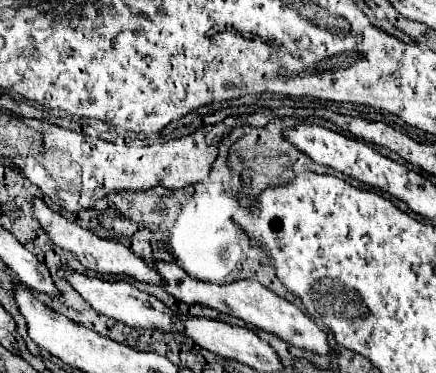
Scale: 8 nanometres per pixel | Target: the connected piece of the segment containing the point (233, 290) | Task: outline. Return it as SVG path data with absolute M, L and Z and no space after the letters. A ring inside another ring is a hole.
M149 261L149 265L157 265L157 273L161 273L161 277L165 277L165 285L163 289L173 295L175 299L189 303L189 305L205 305L211 307L219 313L227 313L233 317L243 319L249 325L255 325L257 329L263 329L267 333L273 333L277 337L281 337L283 341L307 349L307 351L315 351L315 353L329 353L329 345L327 345L327 333L323 329L319 329L297 305L285 301L283 297L275 295L273 291L269 291L267 287L263 287L257 281L235 281L229 285L213 285L213 283L201 283L193 277L189 277L181 267L173 265L173 263L165 263L165 261Z

